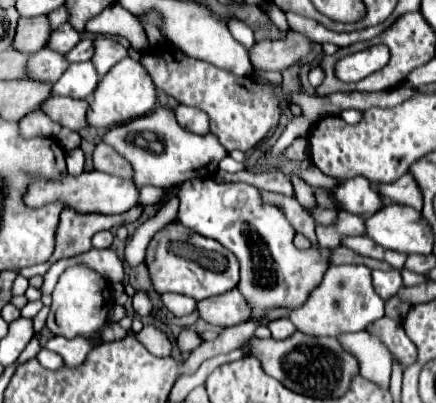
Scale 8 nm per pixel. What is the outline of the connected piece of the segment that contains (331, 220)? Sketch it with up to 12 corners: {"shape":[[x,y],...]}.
{"shape":[[317,208],[313,216],[319,224],[335,224],[337,210]]}

